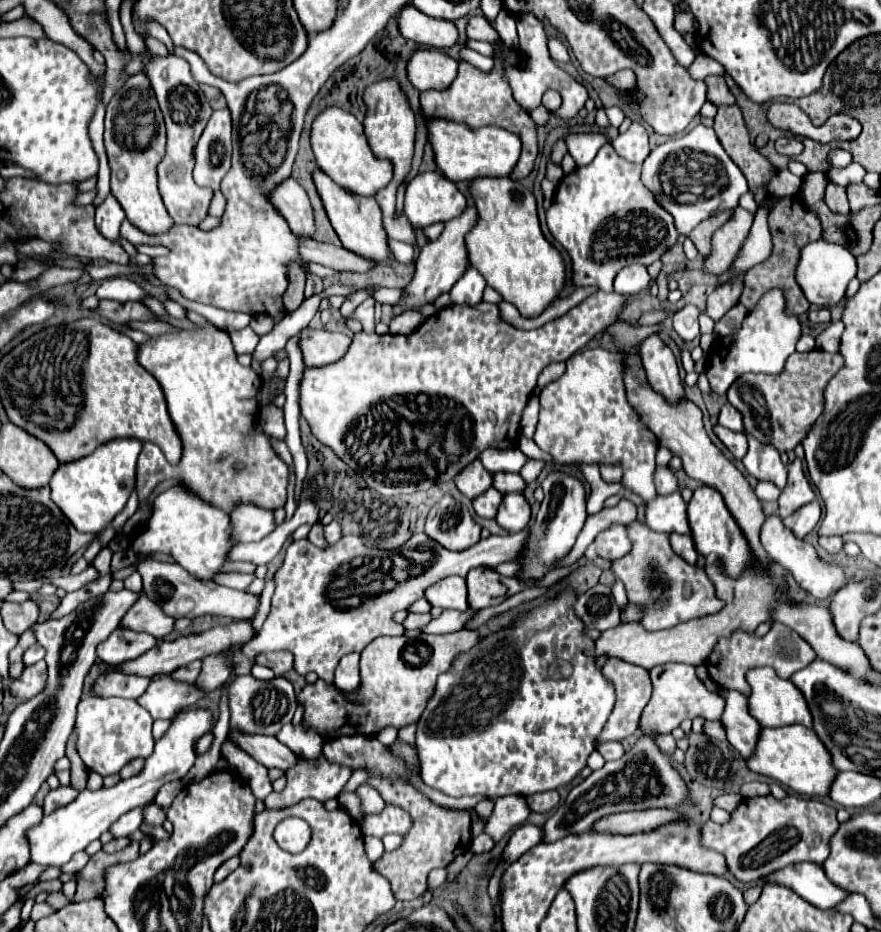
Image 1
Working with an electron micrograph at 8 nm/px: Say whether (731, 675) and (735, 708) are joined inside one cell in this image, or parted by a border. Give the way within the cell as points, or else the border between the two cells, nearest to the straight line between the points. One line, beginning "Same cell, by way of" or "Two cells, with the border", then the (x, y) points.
Two cells, with the border (721, 687), (727, 688), (728, 690), (737, 690), (738, 692), (740, 692), (740, 694), (744, 694), (744, 696), (748, 697)

